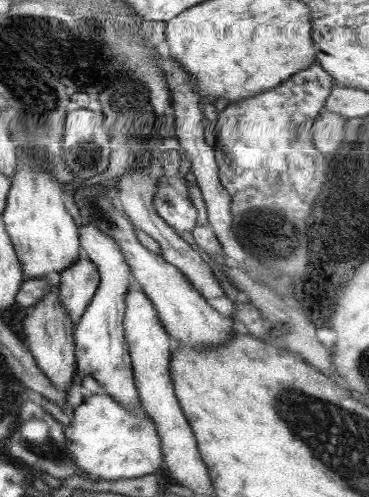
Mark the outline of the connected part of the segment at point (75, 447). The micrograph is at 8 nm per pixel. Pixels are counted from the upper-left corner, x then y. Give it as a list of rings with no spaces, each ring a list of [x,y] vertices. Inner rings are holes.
[[[100,391],[85,399],[71,412],[71,421],[65,427],[65,438],[72,462],[101,480],[130,480],[153,474],[165,466],[162,438],[142,408],[128,411],[112,396]]]

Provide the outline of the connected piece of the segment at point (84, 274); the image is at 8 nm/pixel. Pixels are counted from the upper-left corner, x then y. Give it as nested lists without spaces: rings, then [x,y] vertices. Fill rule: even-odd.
[[[81,253],[78,260],[60,274],[60,302],[76,325],[100,284],[99,272],[90,259]]]

